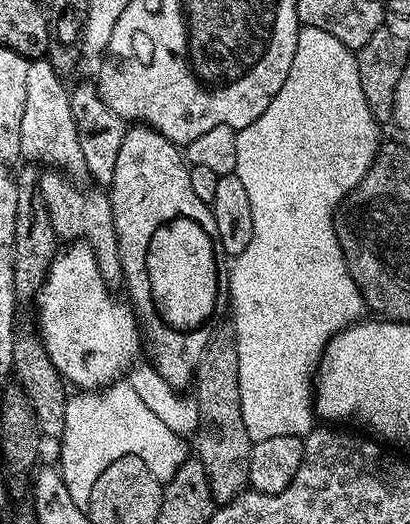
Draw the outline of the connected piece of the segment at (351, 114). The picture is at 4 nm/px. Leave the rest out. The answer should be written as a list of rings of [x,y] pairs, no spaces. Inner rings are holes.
[[[322,28],[301,29],[298,36],[298,48],[294,48],[294,64],[290,64],[290,73],[286,75],[286,84],[278,88],[278,96],[270,102],[270,109],[264,113],[261,121],[263,126],[248,127],[240,130],[236,135],[238,144],[238,160],[234,173],[242,185],[246,188],[250,199],[250,213],[254,216],[254,232],[250,236],[250,244],[241,254],[235,255],[232,266],[232,275],[227,275],[226,290],[230,295],[230,322],[231,329],[236,335],[236,347],[238,348],[238,384],[239,406],[242,410],[243,423],[246,424],[246,432],[253,443],[262,440],[270,440],[275,436],[290,436],[291,434],[303,436],[309,434],[314,428],[314,375],[320,357],[328,346],[328,341],[338,332],[342,332],[348,326],[361,321],[365,317],[366,307],[362,292],[358,292],[358,286],[348,271],[348,265],[344,259],[342,248],[338,244],[336,235],[336,223],[334,221],[334,208],[343,202],[344,197],[354,189],[366,176],[370,164],[376,159],[376,151],[382,145],[382,137],[376,131],[378,120],[370,112],[370,104],[366,104],[366,96],[362,96],[362,80],[358,80],[358,64],[353,51],[342,44],[342,40],[334,40],[330,32],[322,32]]]

